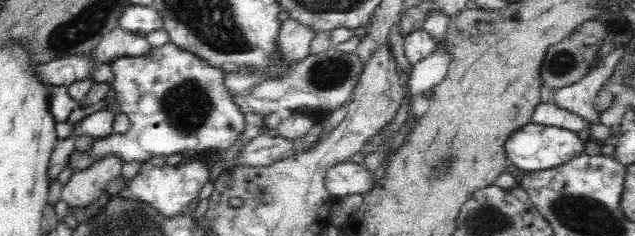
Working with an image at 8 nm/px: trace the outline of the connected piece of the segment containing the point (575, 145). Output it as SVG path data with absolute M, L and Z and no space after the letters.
M528 122L528 124L516 128L506 138L506 142L502 144L504 155L506 155L508 163L520 168L520 170L526 170L526 172L554 168L564 164L578 153L591 151L589 146L585 145L586 142L583 143L574 133L557 126L544 126Z

